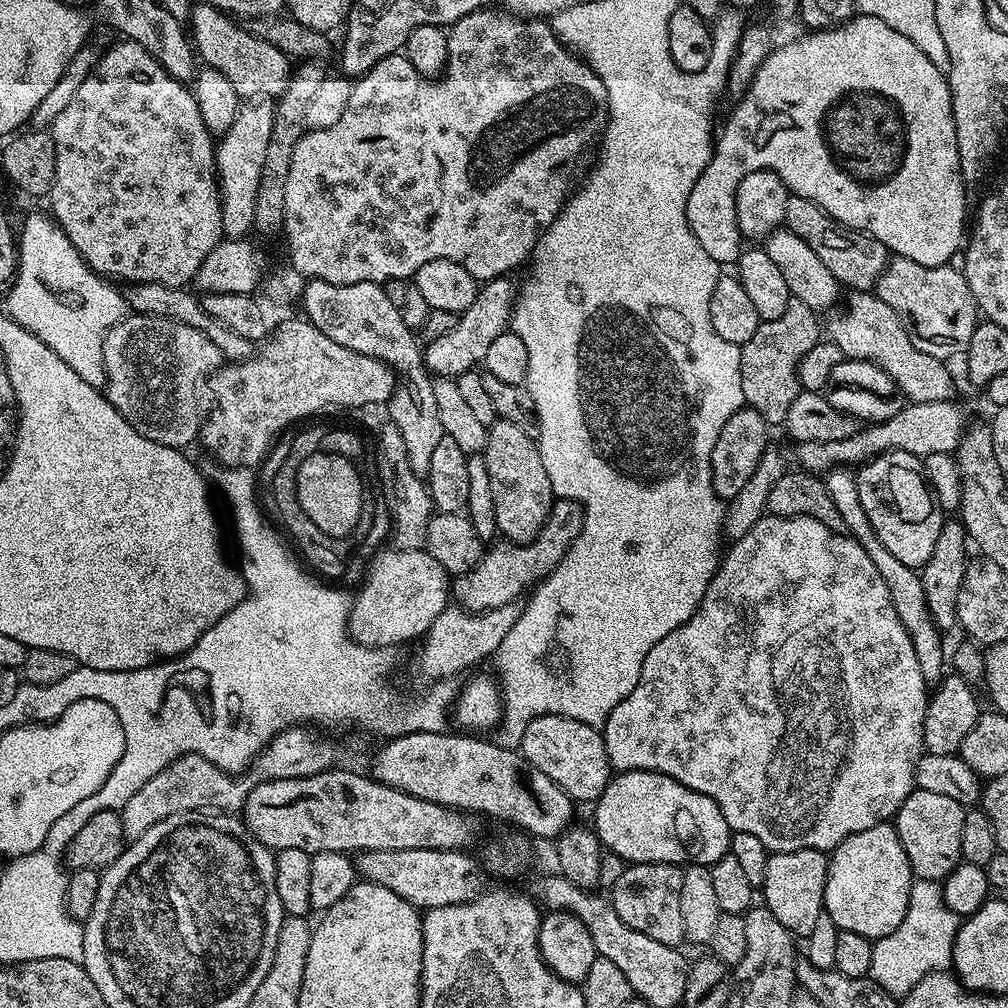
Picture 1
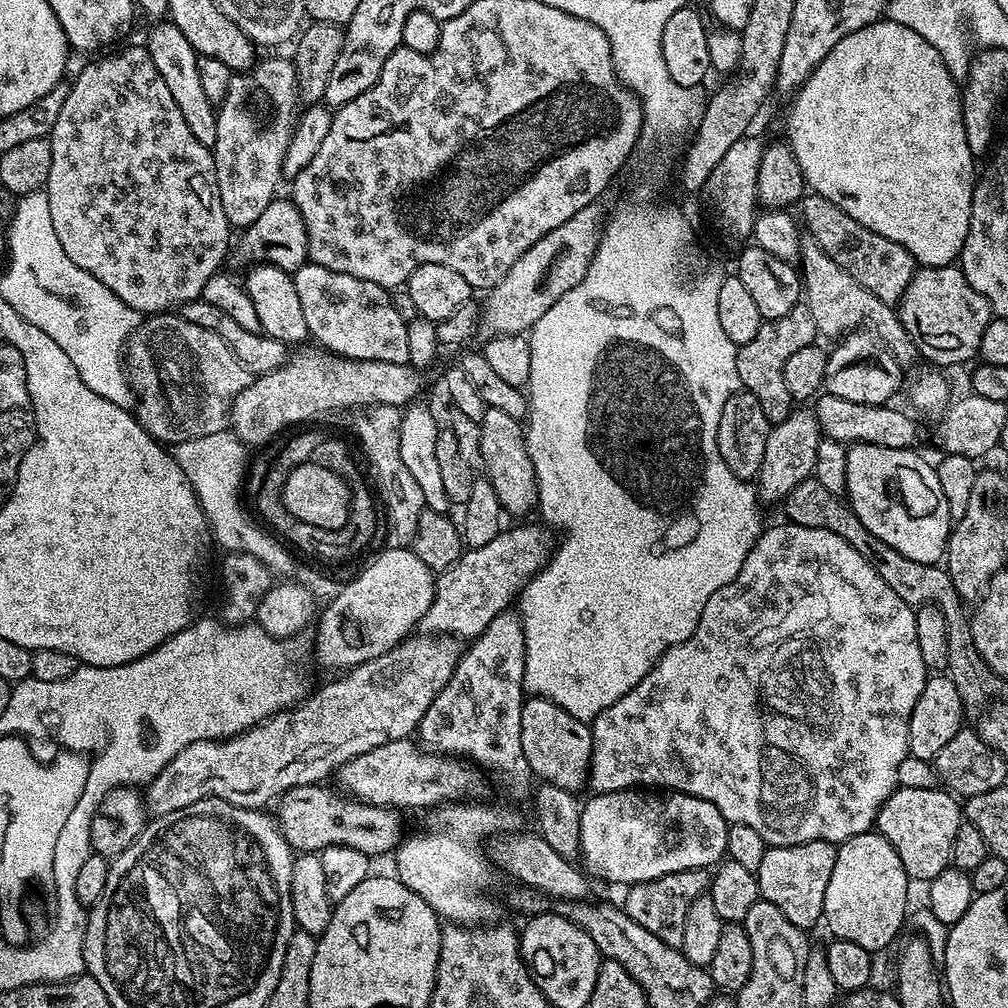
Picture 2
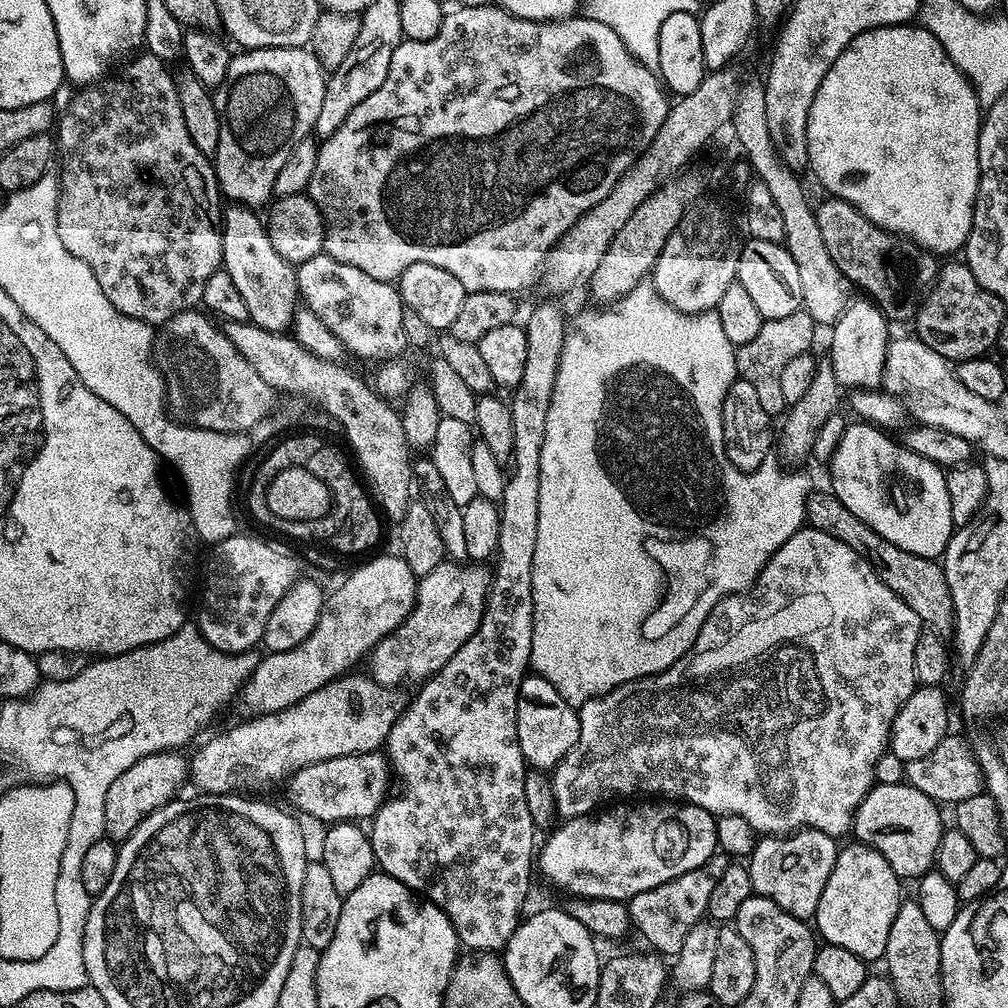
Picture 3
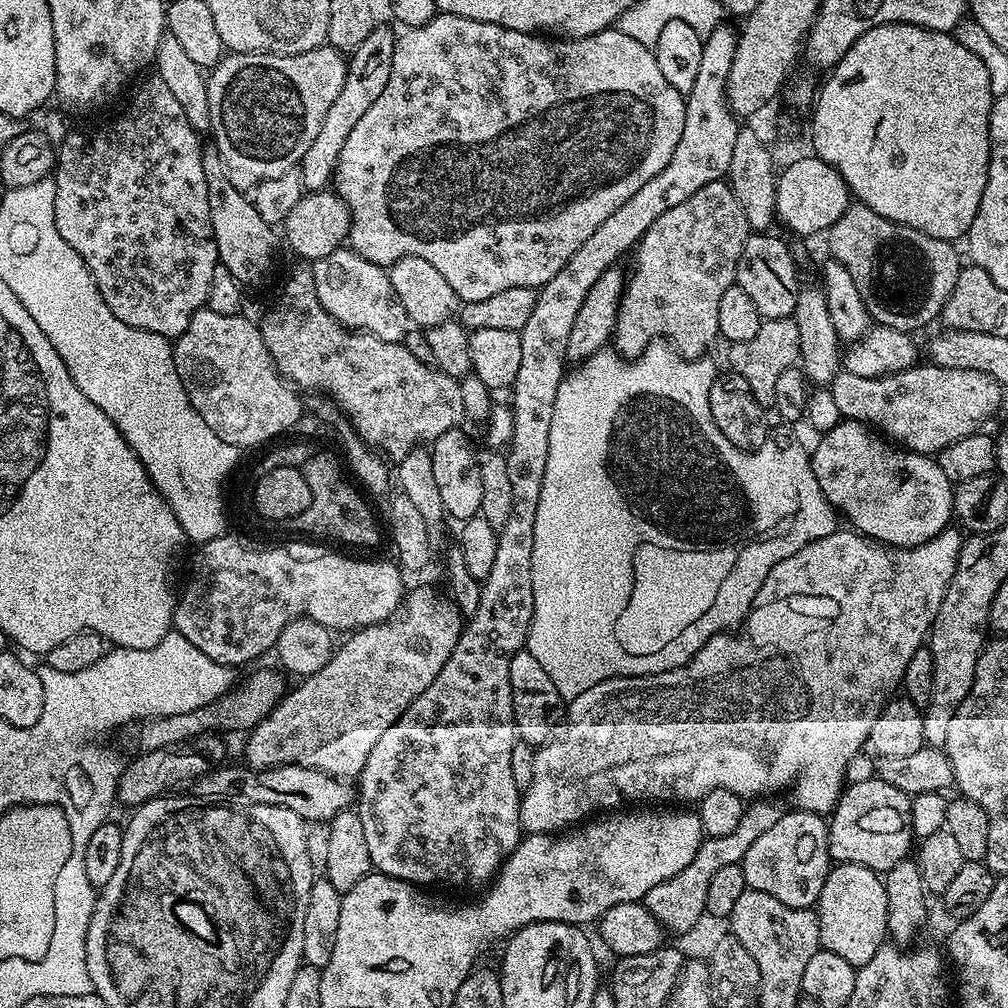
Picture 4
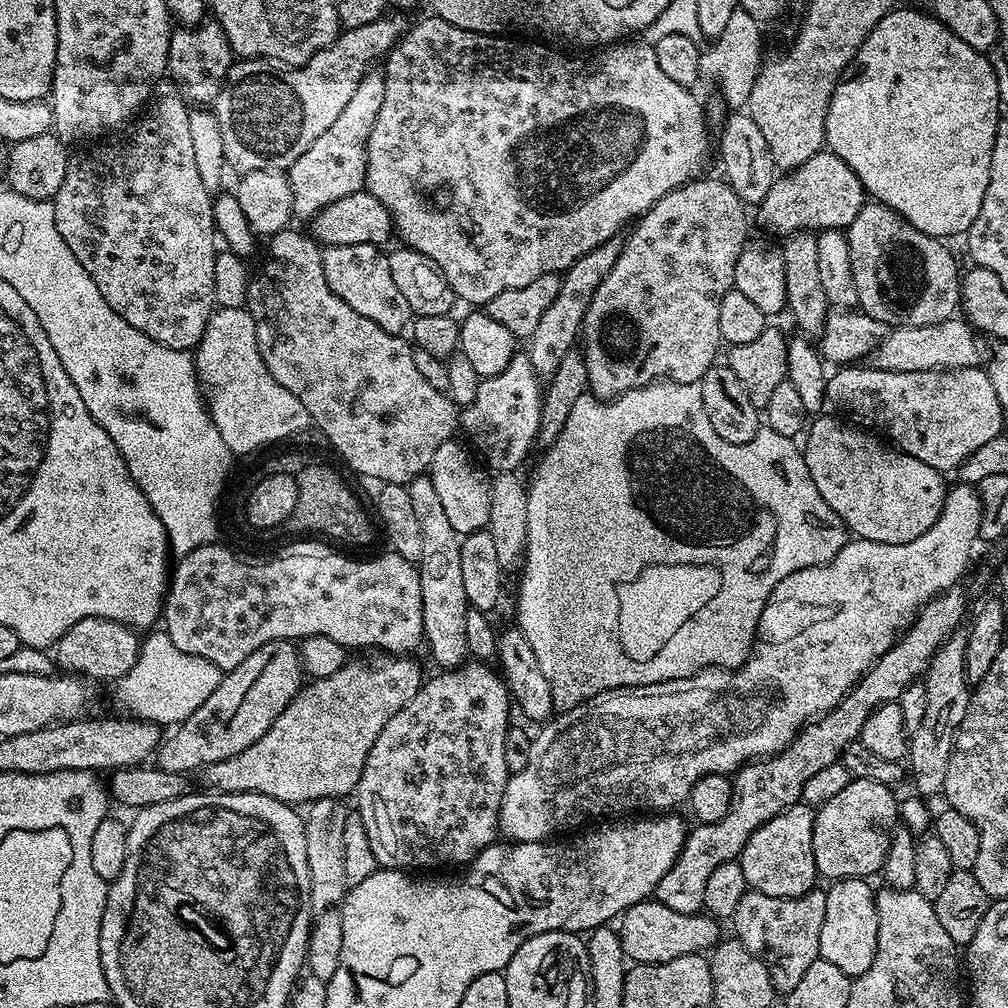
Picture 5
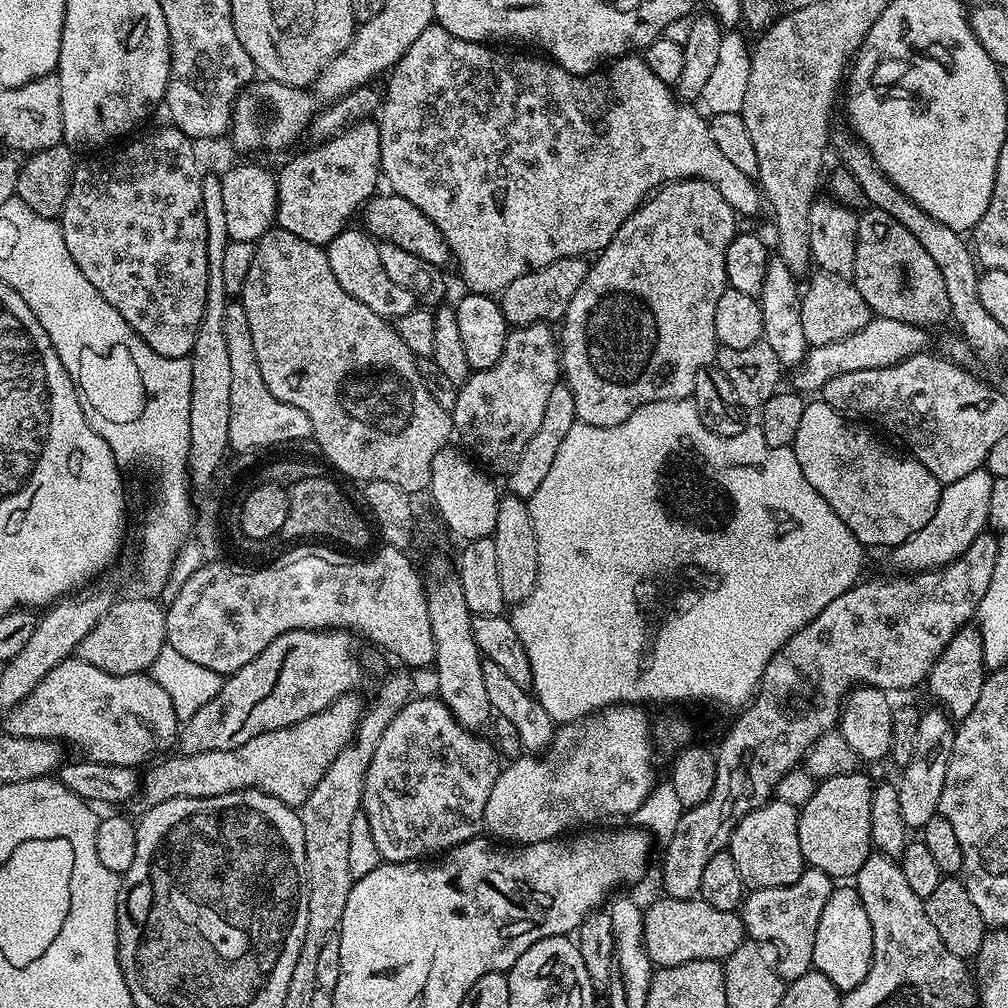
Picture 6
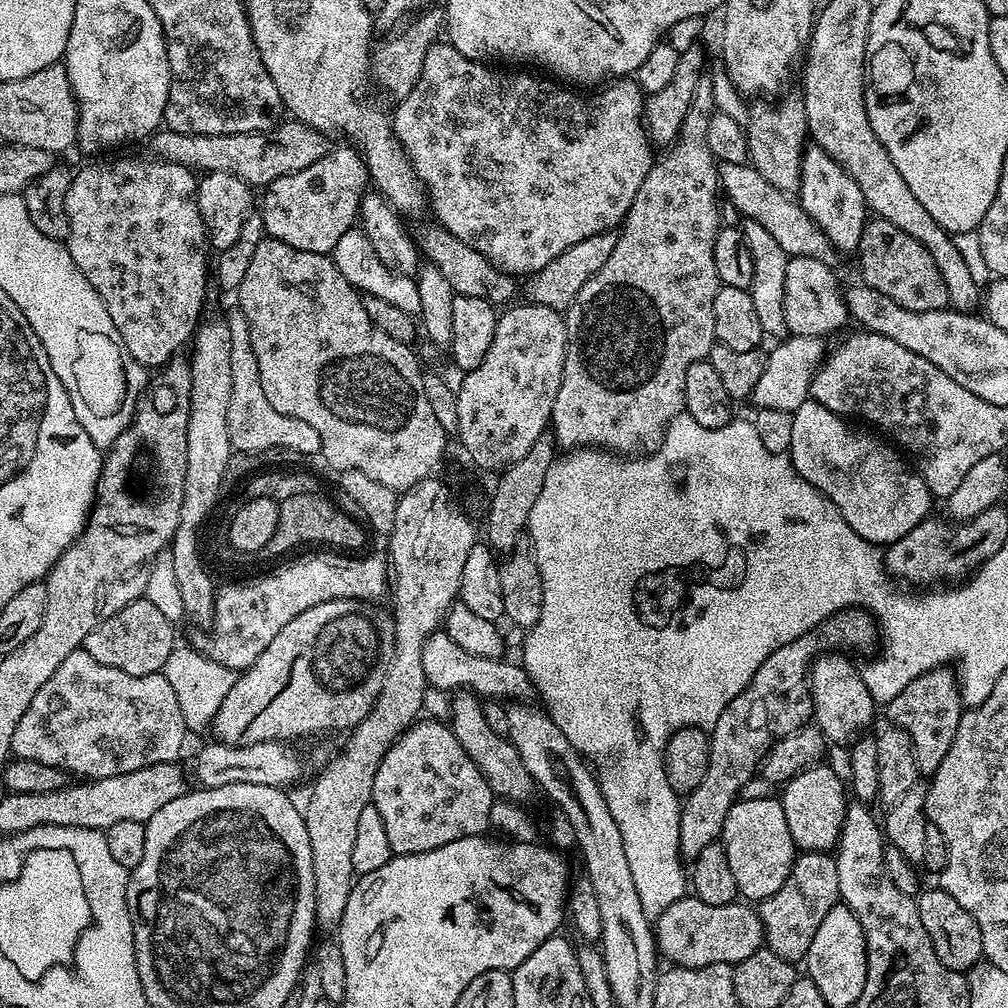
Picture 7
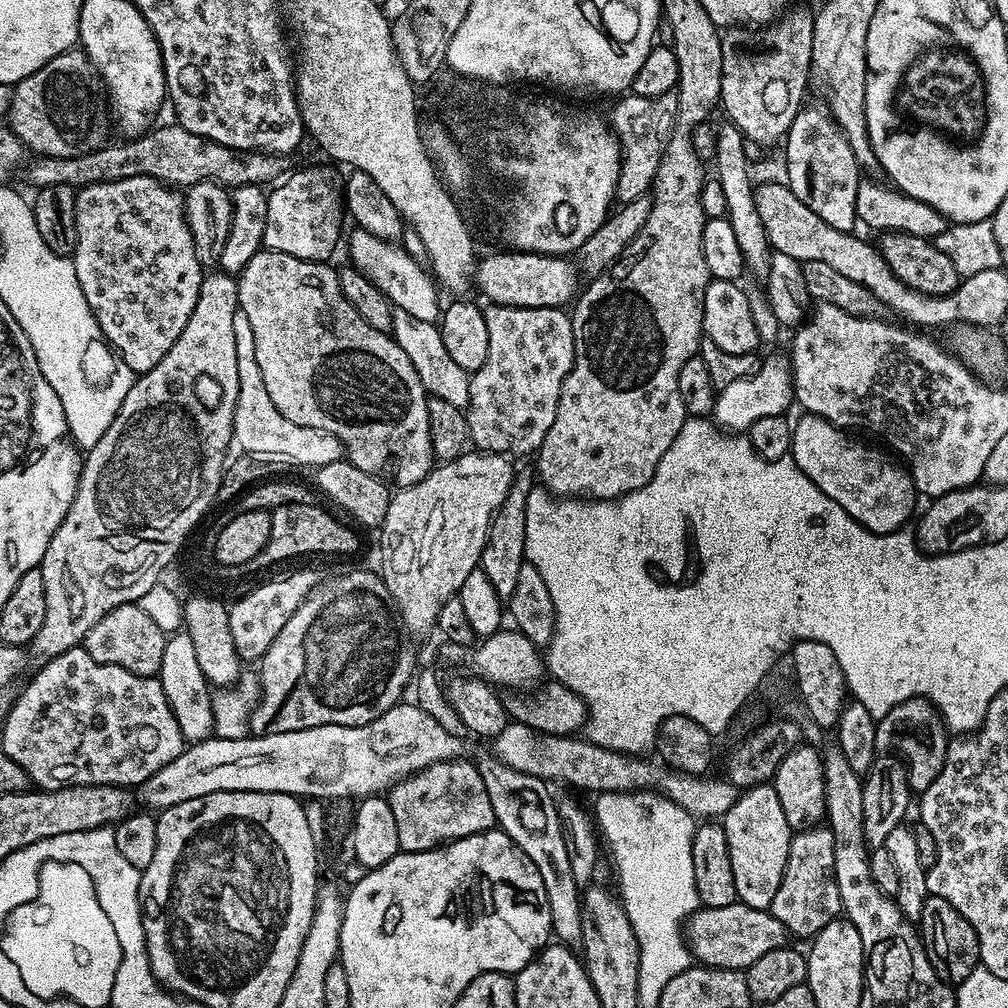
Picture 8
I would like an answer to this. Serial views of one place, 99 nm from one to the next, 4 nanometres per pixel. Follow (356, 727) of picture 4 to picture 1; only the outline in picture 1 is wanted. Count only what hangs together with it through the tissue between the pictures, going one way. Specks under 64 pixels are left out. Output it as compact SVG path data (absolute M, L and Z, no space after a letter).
M557 499L552 505L548 521L542 526L542 530L538 530L538 534L529 544L493 543L471 572L455 577L450 588L455 603L473 613L488 612L492 608L501 608L517 601L524 590L526 592L539 584L559 566L570 546L578 538L583 524L584 509L579 504L574 503L573 500Z

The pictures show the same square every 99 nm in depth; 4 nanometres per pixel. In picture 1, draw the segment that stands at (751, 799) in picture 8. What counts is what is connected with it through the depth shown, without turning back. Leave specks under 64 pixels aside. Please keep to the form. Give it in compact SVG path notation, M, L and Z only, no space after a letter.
M813 848L774 852L766 862L766 878L762 895L763 903L786 926L793 937L807 938L814 929L818 914L824 911L824 887L828 877L829 857Z

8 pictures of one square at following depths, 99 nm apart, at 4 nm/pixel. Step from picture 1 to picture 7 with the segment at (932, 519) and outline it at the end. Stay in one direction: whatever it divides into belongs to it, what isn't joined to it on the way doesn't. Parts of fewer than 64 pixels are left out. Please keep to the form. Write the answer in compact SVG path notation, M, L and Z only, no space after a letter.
M811 398L802 402L792 417L794 431L790 437L790 455L797 474L830 498L830 502L838 506L842 518L850 522L863 540L887 546L910 534L918 522L929 519L931 512L928 511L934 503L932 491L891 443L883 444L879 440L881 437L871 431L859 432L851 428L845 417L826 410L826 406Z

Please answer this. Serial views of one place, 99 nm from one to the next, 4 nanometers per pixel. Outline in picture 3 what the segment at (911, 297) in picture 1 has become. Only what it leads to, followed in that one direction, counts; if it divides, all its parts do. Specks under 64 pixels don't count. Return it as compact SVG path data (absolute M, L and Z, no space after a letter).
M957 262L939 269L935 284L927 289L914 317L914 332L930 350L938 350L949 362L973 360L975 356L984 356L987 348L995 345L1005 318L1006 305L978 286L967 264Z

